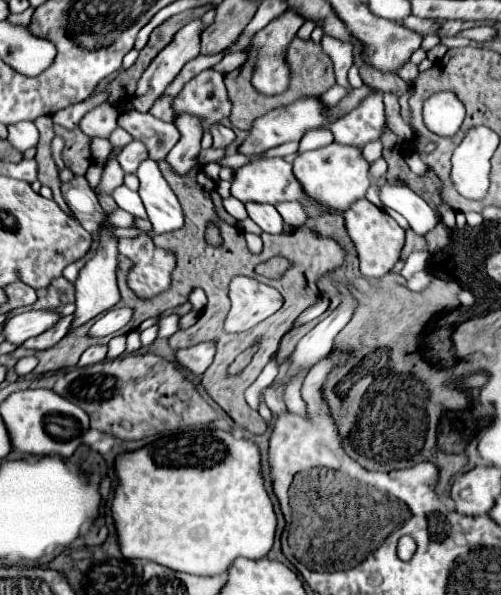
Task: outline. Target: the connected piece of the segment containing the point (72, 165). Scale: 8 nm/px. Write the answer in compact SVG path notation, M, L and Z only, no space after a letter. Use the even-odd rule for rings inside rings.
M55 126L55 134L63 138L63 162L65 166L75 174L83 176L91 164L91 152L89 152L89 136L85 136L79 128L77 130L65 130L61 126Z

